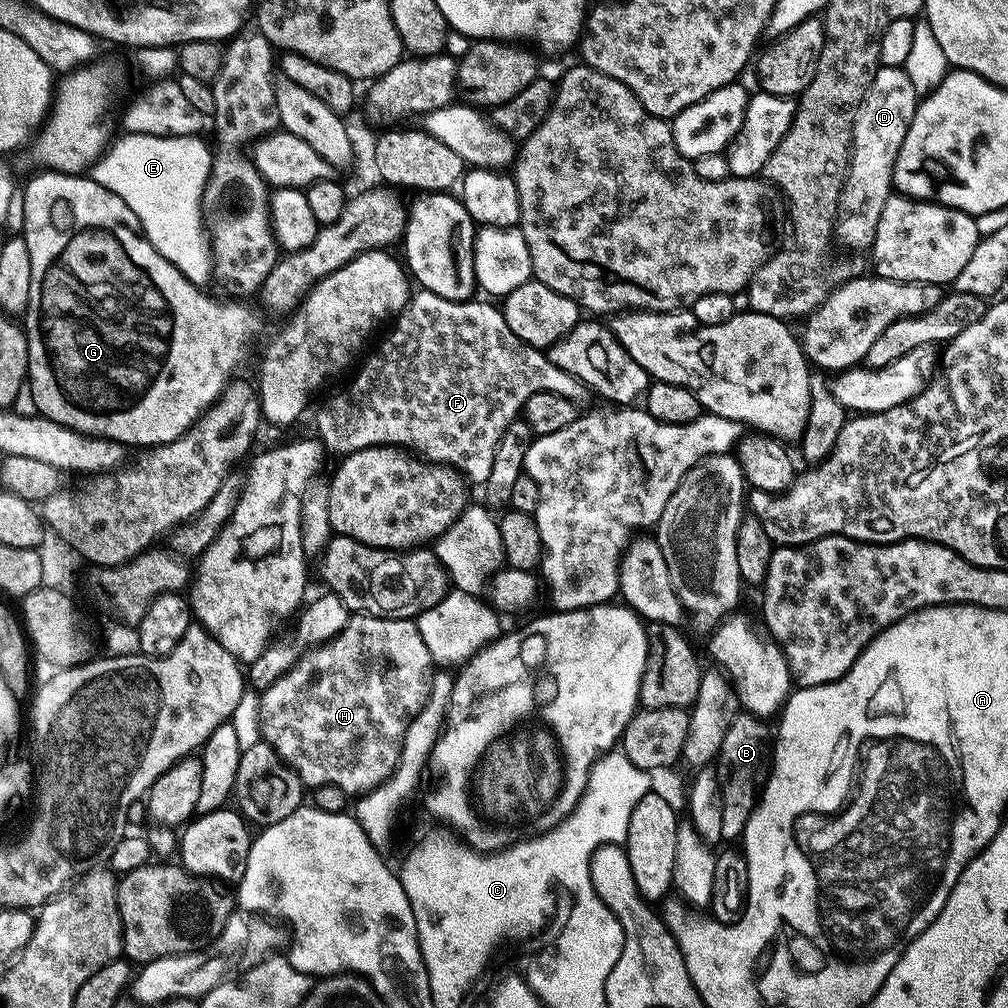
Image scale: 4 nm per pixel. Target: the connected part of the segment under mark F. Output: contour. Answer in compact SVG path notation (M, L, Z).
M424 289L415 291L409 297L408 304L395 319L393 323L395 325L389 338L384 339L378 350L365 360L349 386L330 397L319 408L316 414L316 430L318 432L316 436L325 449L329 453L338 454L337 456L345 456L368 448L399 448L413 452L428 463L454 469L469 483L483 485L487 483L490 476L491 467L494 464L494 453L497 450L498 442L501 441L502 434L506 432L506 427L510 426L510 422L516 420L523 413L525 403L530 397L536 393L554 393L561 394L564 398L570 398L577 404L583 403L583 399L588 396L584 384L573 375L560 370L554 362L550 362L543 349L532 347L518 338L510 326L506 325L503 311L497 305L495 307L490 304L491 301L484 301L486 302L478 302L478 300L456 301L439 298L438 295Z

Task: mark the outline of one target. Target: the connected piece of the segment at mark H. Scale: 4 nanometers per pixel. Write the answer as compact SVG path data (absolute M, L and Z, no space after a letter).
M359 614L349 615L347 626L332 640L328 641L327 644L320 644L317 648L309 649L290 671L282 674L282 678L278 678L278 682L274 682L274 686L263 689L259 693L260 735L299 774L300 781L309 789L333 784L349 794L369 792L371 788L378 787L396 768L408 723L413 720L418 714L418 710L426 702L428 690L432 685L433 671L432 655L430 650L426 650L426 642L422 642L422 634L418 634L415 619L403 620L402 618L378 618L377 616L362 616Z

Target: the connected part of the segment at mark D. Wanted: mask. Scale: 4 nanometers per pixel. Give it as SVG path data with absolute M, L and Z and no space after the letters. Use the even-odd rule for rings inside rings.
M882 66L877 70L874 82L856 112L852 157L848 163L848 177L840 195L839 212L836 215L837 235L848 242L849 249L871 249L878 230L878 218L882 215L882 206L886 206L886 198L894 192L894 164L898 152L902 150L906 130L910 130L917 103L914 85L903 68Z

